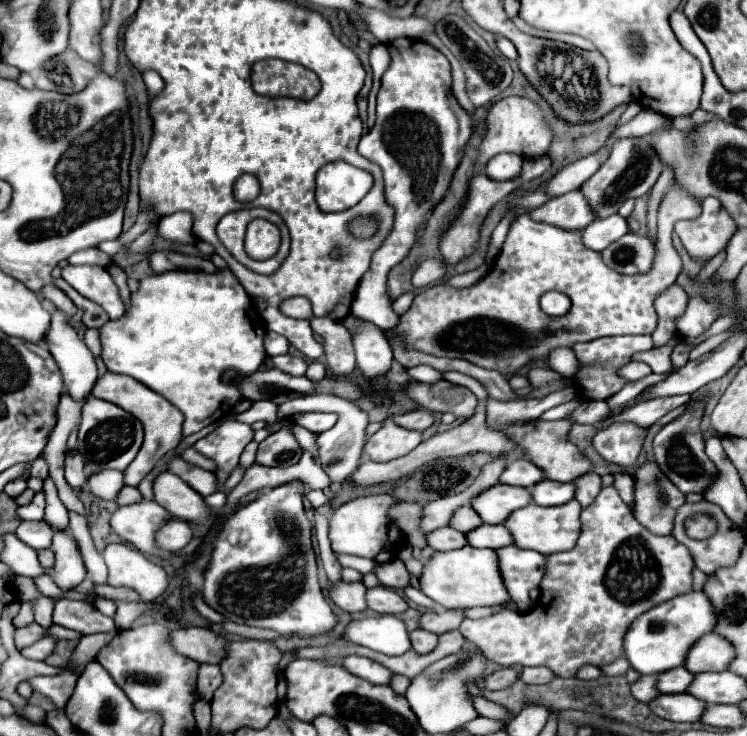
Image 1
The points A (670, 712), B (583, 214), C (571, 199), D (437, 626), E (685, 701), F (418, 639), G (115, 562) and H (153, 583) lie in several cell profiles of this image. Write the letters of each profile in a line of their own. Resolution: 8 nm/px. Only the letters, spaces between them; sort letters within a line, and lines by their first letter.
A E
B C
D
F
G H

